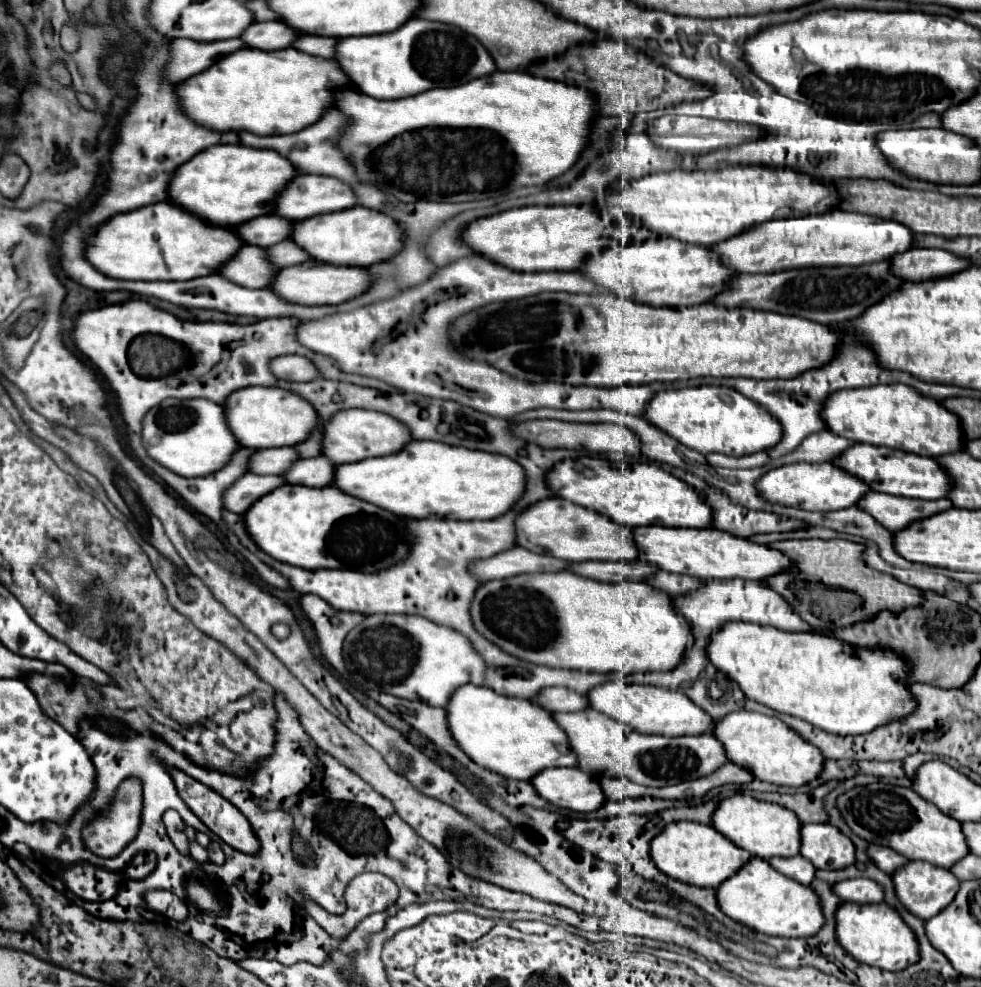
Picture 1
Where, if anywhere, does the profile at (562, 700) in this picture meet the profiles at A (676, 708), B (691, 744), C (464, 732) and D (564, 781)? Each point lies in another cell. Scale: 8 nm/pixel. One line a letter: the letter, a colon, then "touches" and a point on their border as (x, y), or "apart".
A: touches (586, 699)
B: touches (571, 711)
C: touches (540, 706)
D: apart

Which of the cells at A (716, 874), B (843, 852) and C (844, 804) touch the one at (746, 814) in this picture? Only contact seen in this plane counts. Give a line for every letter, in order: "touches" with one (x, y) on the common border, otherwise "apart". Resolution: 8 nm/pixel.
A: touches (730, 840)
B: touches (799, 838)
C: apart

